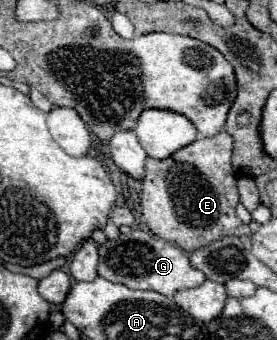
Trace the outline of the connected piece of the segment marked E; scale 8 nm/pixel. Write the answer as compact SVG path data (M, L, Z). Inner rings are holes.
M220 132L212 138L200 138L182 150L174 152L170 158L164 160L146 160L146 174L142 180L142 216L146 226L160 238L174 242L186 252L196 250L198 246L206 246L214 240L220 240L222 236L250 236L250 230L246 224L240 222L236 216L236 204L238 204L238 176L232 174L234 168L230 164L232 156L232 136L228 132Z

